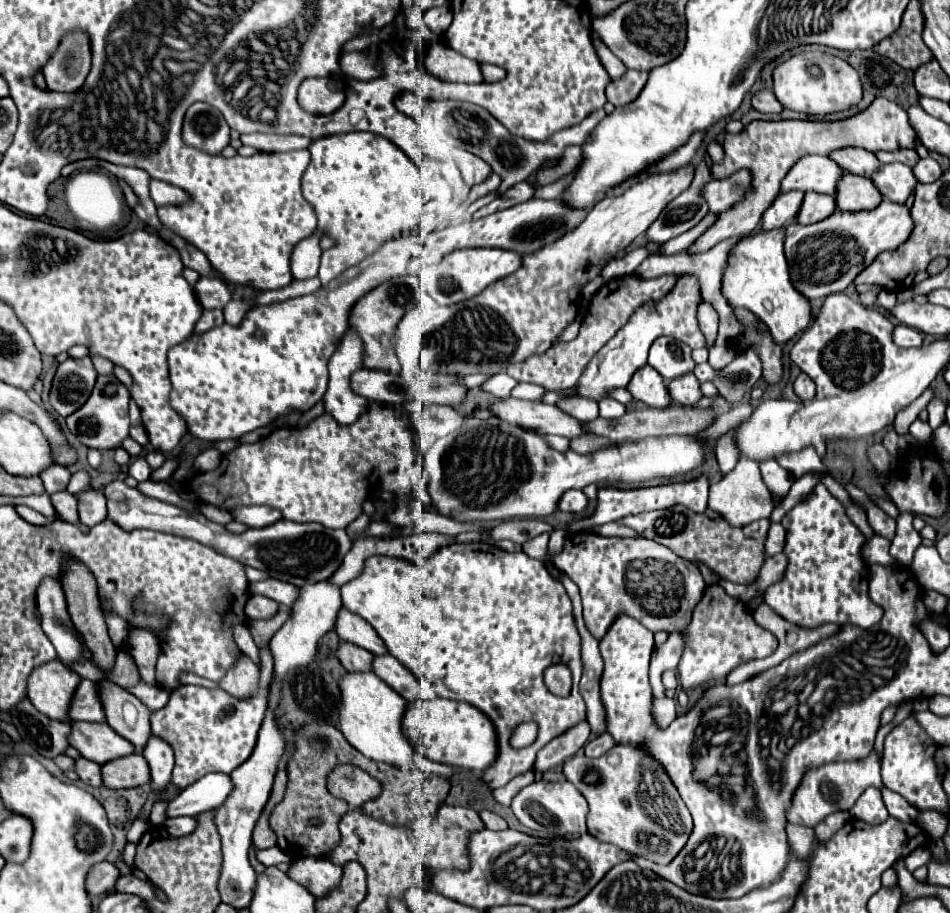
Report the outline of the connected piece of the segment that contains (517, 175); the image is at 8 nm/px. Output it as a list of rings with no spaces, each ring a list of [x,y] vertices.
[[[407,92],[407,94],[397,96],[395,106],[399,112],[415,118],[417,122],[423,122],[423,112],[431,112],[433,116],[441,116],[441,132],[445,132],[447,138],[457,138],[461,142],[463,150],[469,150],[475,156],[487,160],[487,164],[493,168],[493,172],[503,178],[503,184],[499,186],[499,194],[503,194],[509,186],[521,182],[521,180],[527,180],[529,174],[535,168],[539,168],[545,160],[559,158],[563,154],[565,146],[583,144],[589,138],[589,134],[593,132],[593,128],[605,118],[605,110],[601,108],[597,112],[591,112],[581,124],[567,128],[567,130],[561,130],[545,142],[529,142],[525,138],[509,134],[507,128],[503,128],[501,122],[497,122],[485,108],[475,106],[471,102],[451,102],[451,100],[449,102],[431,102],[431,100],[423,100],[421,96],[417,96],[413,92]]]

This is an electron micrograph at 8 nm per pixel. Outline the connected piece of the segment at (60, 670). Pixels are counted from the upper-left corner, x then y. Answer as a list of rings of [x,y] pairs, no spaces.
[[[53,660],[33,670],[33,676],[29,676],[27,684],[27,696],[33,706],[51,720],[73,722],[69,718],[69,708],[79,682],[81,676],[77,672],[65,668],[65,664],[59,660]]]

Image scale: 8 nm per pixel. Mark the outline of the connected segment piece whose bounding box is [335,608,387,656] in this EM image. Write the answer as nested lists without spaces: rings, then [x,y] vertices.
[[[341,608],[339,616],[337,616],[335,630],[341,640],[351,642],[359,648],[365,648],[365,650],[373,652],[375,656],[387,654],[387,646],[377,636],[377,632],[363,618],[359,618],[357,614],[349,614],[345,608]]]

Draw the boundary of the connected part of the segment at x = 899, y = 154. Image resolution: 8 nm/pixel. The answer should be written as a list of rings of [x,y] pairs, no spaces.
[[[893,150],[893,152],[877,152],[875,154],[883,164],[889,162],[903,162],[909,166],[915,166],[919,162],[919,154],[915,150]]]

